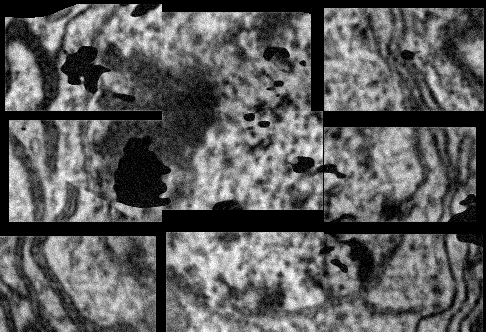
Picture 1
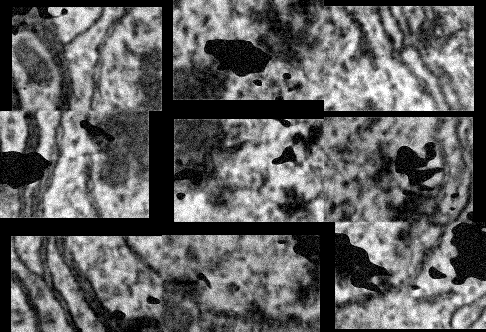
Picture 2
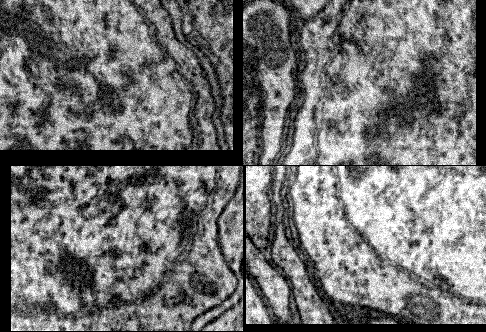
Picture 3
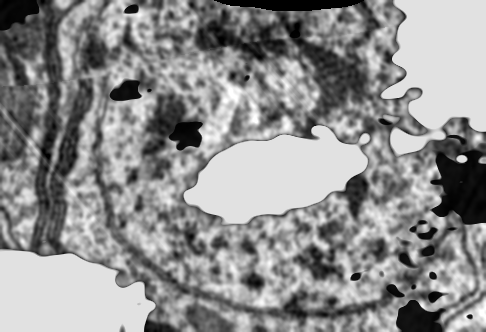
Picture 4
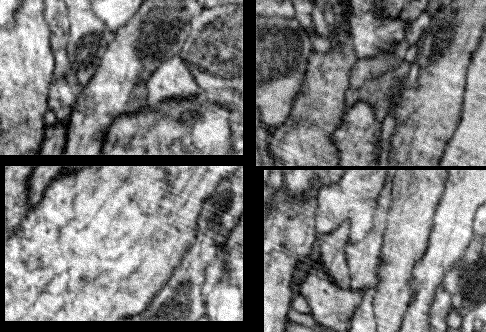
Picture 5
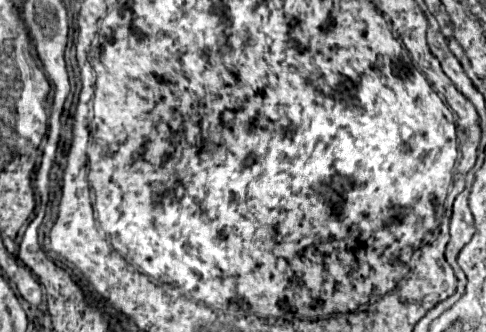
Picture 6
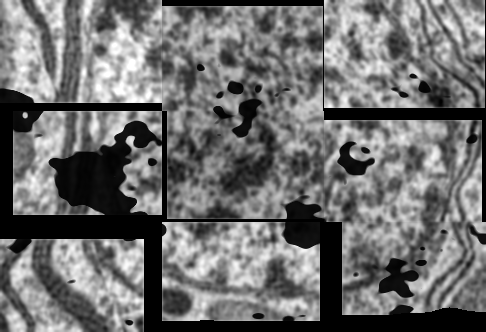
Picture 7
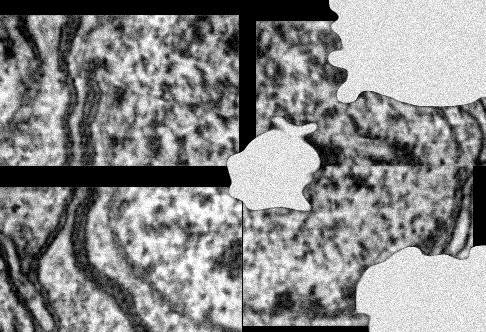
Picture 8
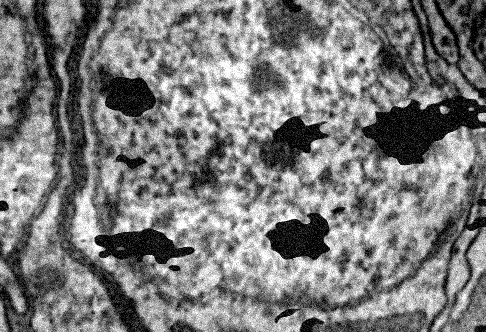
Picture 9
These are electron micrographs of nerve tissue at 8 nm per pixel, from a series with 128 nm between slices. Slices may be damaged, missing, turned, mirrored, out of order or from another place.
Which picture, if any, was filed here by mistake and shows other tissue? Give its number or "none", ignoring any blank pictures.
5

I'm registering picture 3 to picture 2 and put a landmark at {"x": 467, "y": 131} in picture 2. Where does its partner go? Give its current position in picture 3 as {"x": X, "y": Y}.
{"x": 214, "y": 113}

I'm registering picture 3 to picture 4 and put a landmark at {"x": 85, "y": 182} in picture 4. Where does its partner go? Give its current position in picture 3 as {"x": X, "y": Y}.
{"x": 317, "y": 177}

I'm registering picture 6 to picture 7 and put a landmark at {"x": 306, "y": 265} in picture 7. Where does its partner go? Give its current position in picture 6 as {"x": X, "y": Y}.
{"x": 315, "y": 289}

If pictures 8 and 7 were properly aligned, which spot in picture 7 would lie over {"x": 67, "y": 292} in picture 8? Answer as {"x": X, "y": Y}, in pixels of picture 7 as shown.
{"x": 41, "y": 298}

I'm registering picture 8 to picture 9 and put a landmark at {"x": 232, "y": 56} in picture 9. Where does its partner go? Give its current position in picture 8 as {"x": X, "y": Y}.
{"x": 224, "y": 58}

